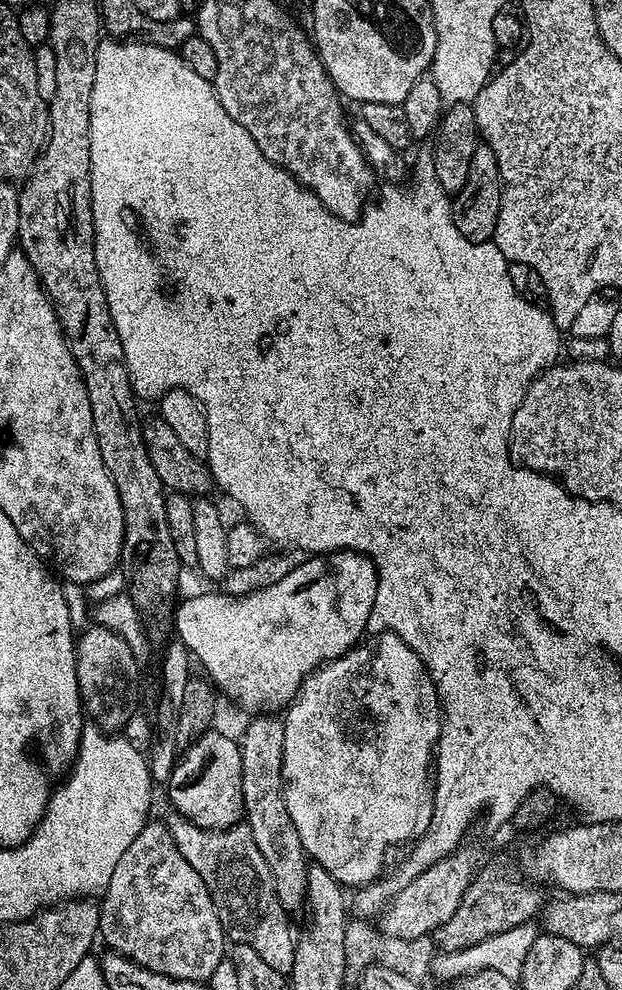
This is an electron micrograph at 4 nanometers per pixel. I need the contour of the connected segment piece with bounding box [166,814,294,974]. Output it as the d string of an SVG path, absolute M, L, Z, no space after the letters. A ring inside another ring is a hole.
M179 814L173 817L166 824L168 833L182 858L186 858L186 862L190 862L202 878L204 889L210 894L215 907L218 904L248 904L248 908L252 908L252 904L264 904L264 900L268 900L268 924L252 924L252 932L232 932L228 940L233 945L254 950L265 962L274 966L274 970L291 973L294 932L292 936L288 929L290 916L279 903L270 868L263 858L264 849L247 823L234 824L231 828L199 828Z

